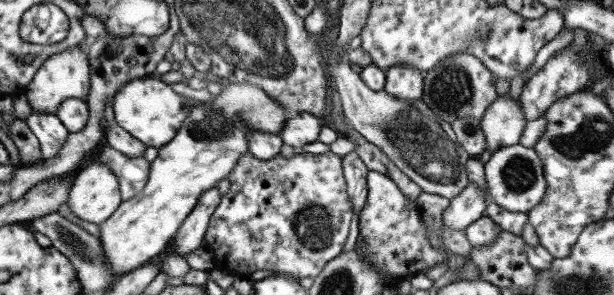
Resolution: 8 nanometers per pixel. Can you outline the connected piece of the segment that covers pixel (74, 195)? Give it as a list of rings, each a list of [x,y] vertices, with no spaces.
[[[100,162],[75,171],[65,205],[76,218],[100,225],[121,204],[116,174]]]

